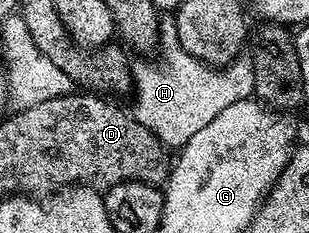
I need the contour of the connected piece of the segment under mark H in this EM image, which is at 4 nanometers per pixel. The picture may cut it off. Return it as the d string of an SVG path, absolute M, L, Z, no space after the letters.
M162 17L158 31L165 64L136 61L132 65L135 106L131 113L137 122L156 135L163 146L179 150L228 105L254 95L254 64L245 54L238 55L226 68L214 68L195 60L179 44L174 17Z

